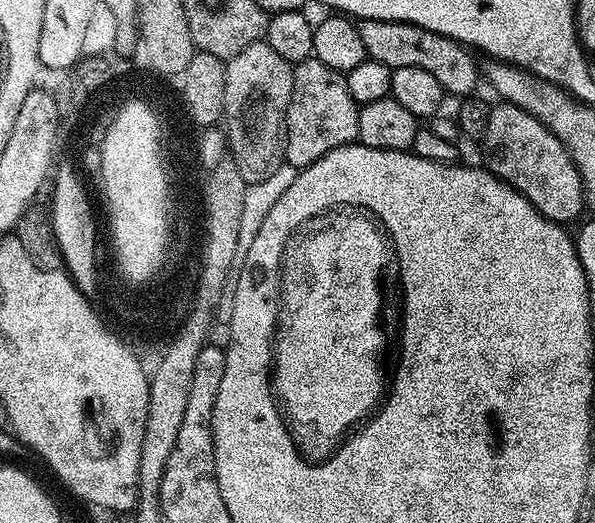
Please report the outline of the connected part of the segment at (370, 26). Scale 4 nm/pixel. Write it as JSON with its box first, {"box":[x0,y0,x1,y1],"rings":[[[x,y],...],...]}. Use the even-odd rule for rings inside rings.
{"box":[359,20,482,95],"rings":[[[363,20],[359,23],[360,35],[366,44],[368,58],[373,62],[386,64],[391,70],[398,68],[426,68],[438,84],[442,84],[445,95],[473,93],[476,81],[482,74],[476,71],[476,62],[465,47],[452,38],[438,32],[430,32],[409,22],[387,22],[386,20]],[[469,54],[469,55],[468,55]]]}

